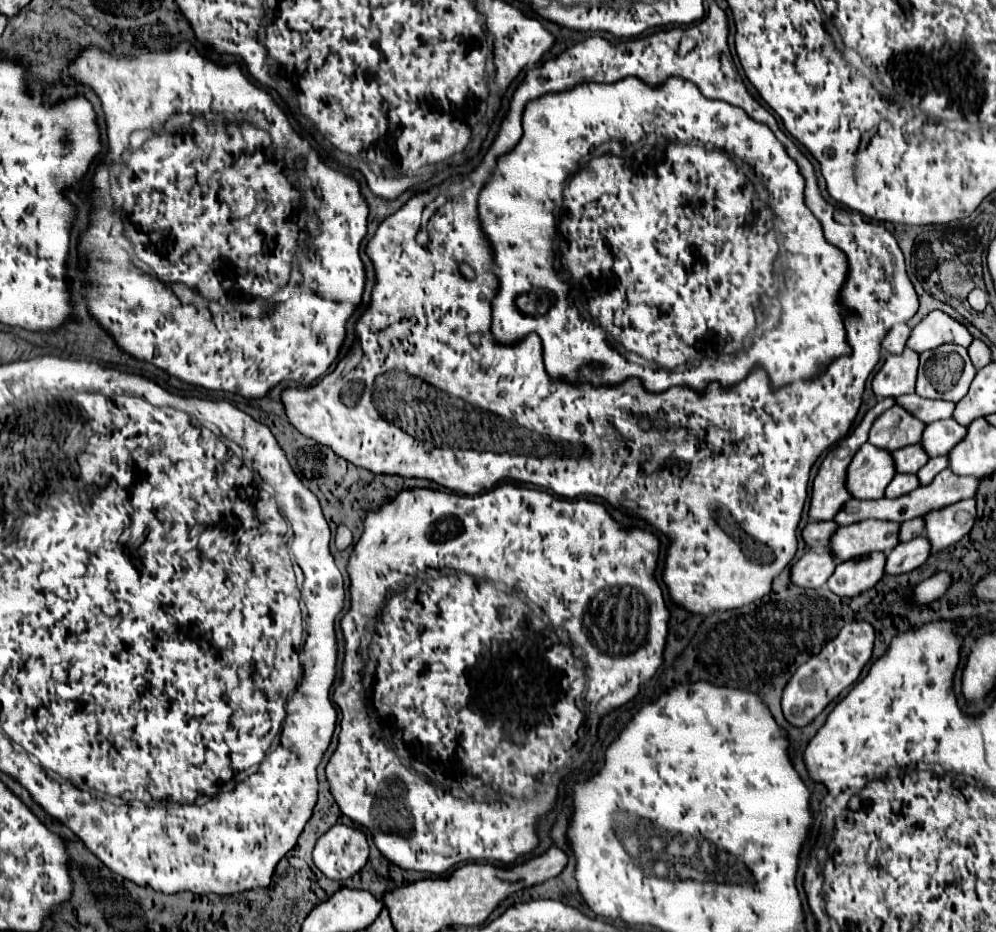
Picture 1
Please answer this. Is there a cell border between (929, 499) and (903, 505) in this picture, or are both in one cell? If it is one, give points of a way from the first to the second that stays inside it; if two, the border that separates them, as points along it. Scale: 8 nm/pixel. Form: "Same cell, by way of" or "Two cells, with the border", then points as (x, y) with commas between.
Same cell, by way of (916, 500)

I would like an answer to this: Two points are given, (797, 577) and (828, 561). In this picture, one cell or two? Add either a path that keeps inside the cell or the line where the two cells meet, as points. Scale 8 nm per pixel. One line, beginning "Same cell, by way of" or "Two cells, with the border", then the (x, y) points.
Same cell, by way of (815, 570)

